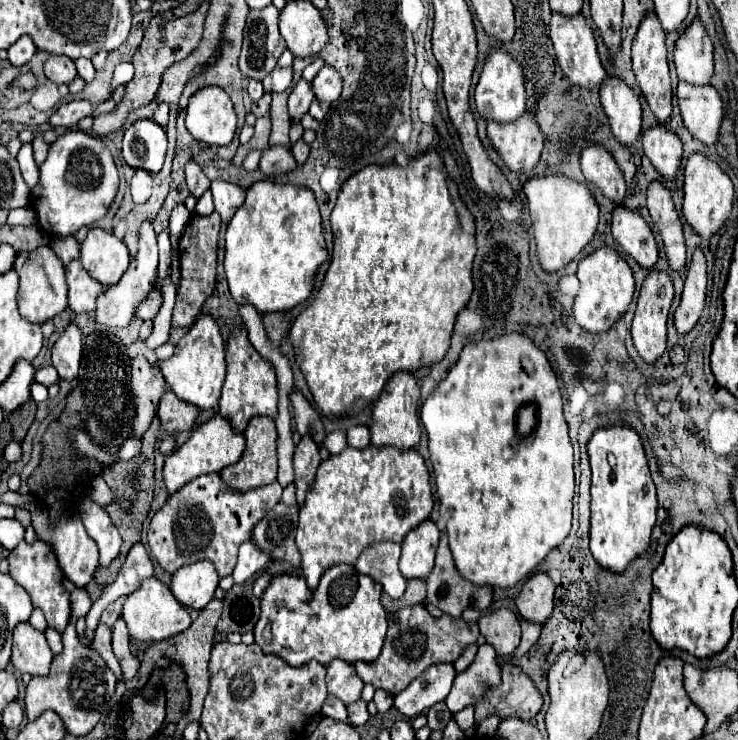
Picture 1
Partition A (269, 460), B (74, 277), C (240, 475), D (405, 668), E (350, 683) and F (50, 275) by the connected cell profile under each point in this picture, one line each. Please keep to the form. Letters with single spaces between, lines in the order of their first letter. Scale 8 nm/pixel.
A C
B
D
E
F

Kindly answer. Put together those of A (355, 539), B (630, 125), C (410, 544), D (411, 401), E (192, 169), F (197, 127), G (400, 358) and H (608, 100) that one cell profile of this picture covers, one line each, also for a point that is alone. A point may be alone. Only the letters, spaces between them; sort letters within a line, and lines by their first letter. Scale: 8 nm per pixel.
A
B H
C
D
E
F
G

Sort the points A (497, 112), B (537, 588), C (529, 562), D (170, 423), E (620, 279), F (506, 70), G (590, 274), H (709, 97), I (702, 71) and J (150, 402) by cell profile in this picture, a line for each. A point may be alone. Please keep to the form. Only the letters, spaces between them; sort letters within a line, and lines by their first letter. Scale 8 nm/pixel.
A F
B
C
D
E G
H
I
J

